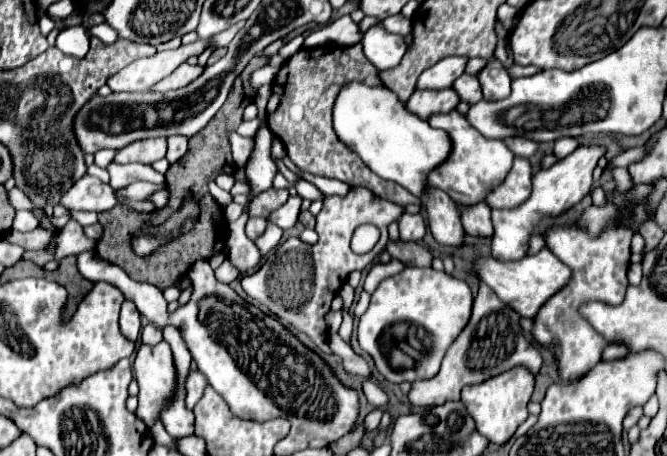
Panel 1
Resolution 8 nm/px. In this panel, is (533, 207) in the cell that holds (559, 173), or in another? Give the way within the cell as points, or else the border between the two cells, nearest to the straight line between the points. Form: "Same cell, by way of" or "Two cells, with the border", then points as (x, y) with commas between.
Same cell, by way of (547, 185)

